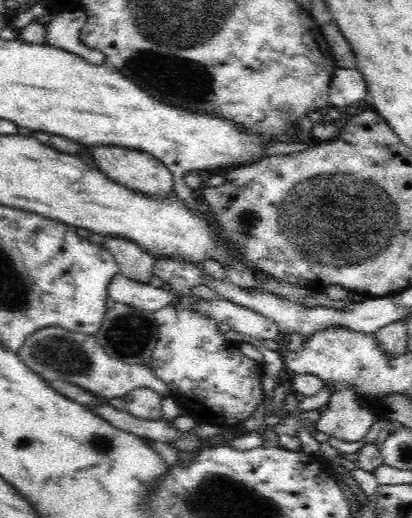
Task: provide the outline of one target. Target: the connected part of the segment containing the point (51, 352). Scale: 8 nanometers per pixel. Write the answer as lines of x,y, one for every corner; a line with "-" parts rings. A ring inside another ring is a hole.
60,327
40,328
25,340
17,355
32,372
36,372
44,380
77,384
109,402
120,403
125,394
142,387
155,390
163,397
170,397
172,394
172,389
154,375
150,367
140,363
125,363
111,357
94,335

